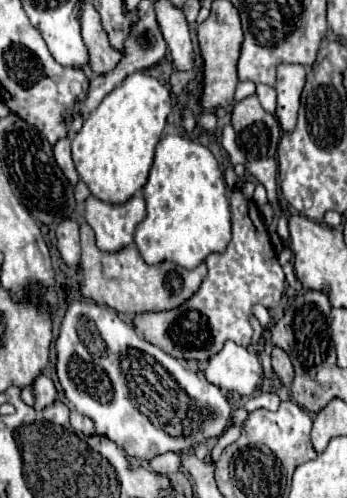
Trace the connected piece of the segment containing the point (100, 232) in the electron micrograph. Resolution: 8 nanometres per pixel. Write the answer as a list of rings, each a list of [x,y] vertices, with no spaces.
[[[136,192],[128,202],[112,206],[90,196],[86,200],[86,222],[96,234],[96,246],[102,252],[120,252],[134,242],[136,226],[146,218],[146,202]]]

